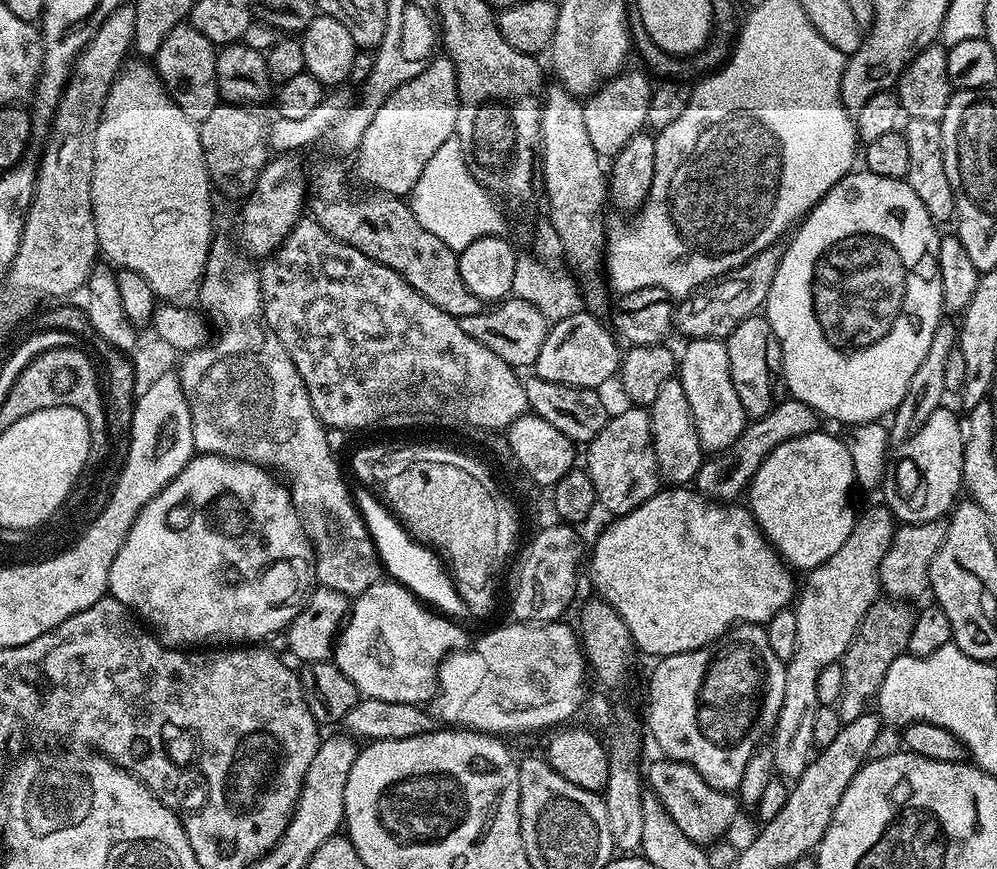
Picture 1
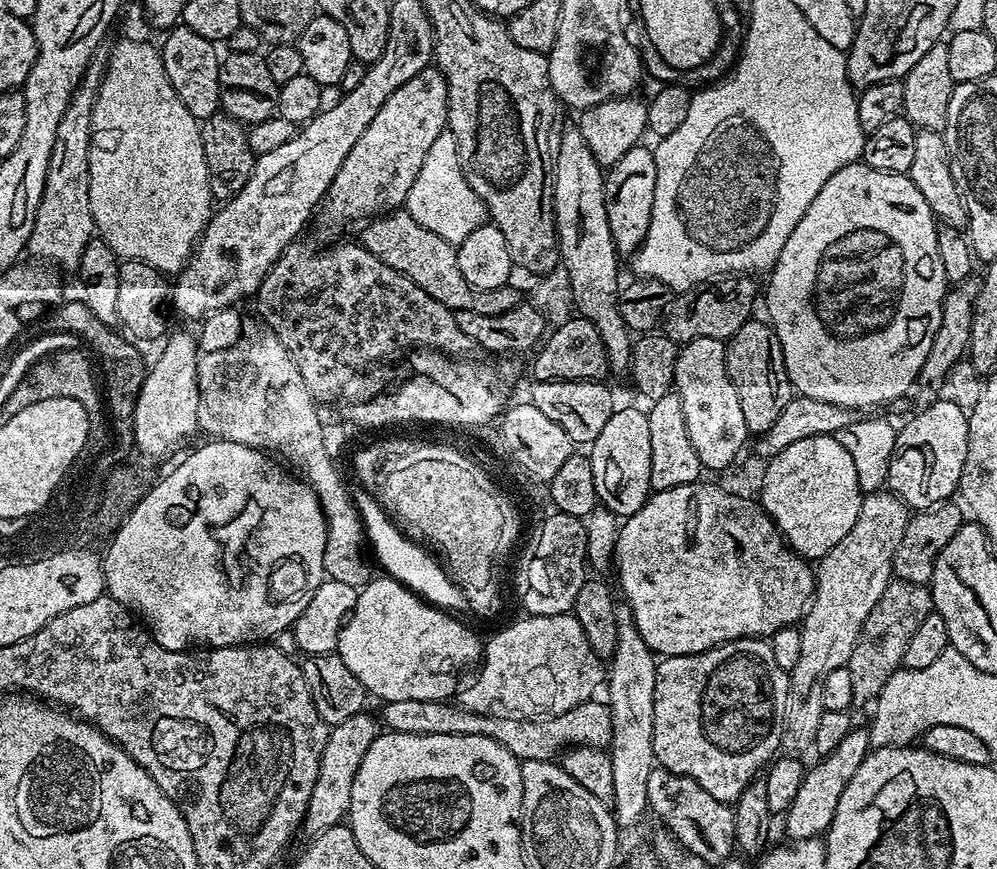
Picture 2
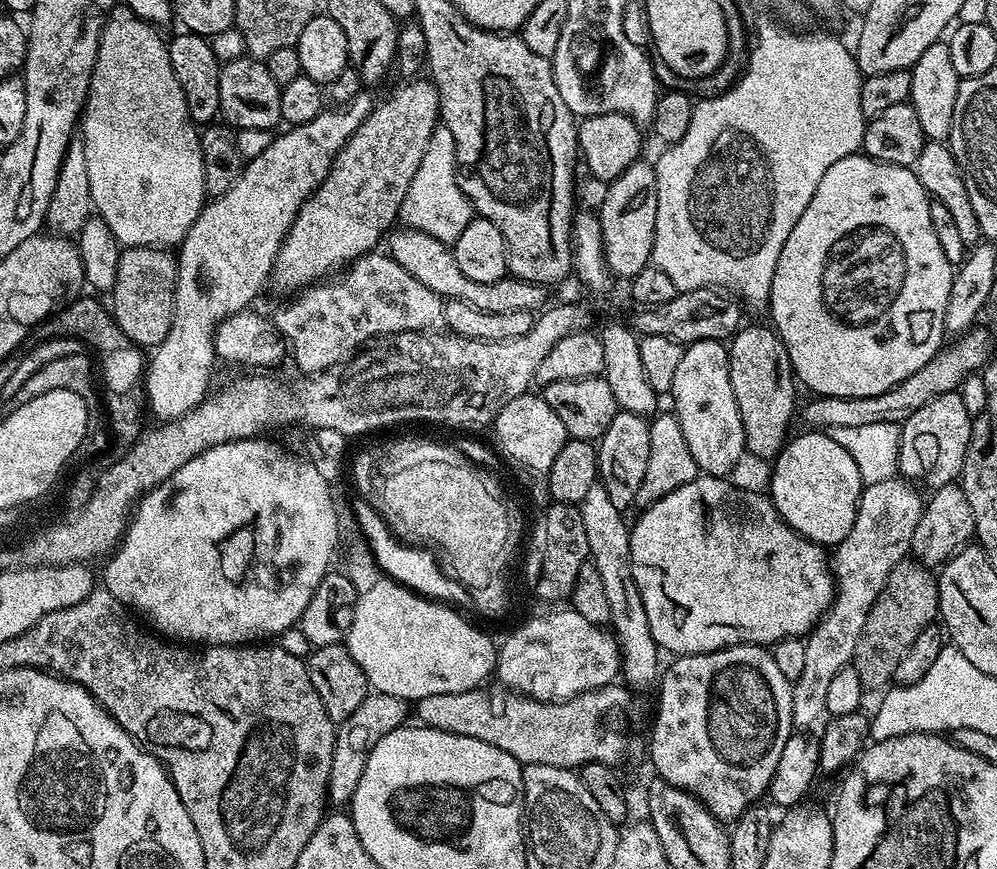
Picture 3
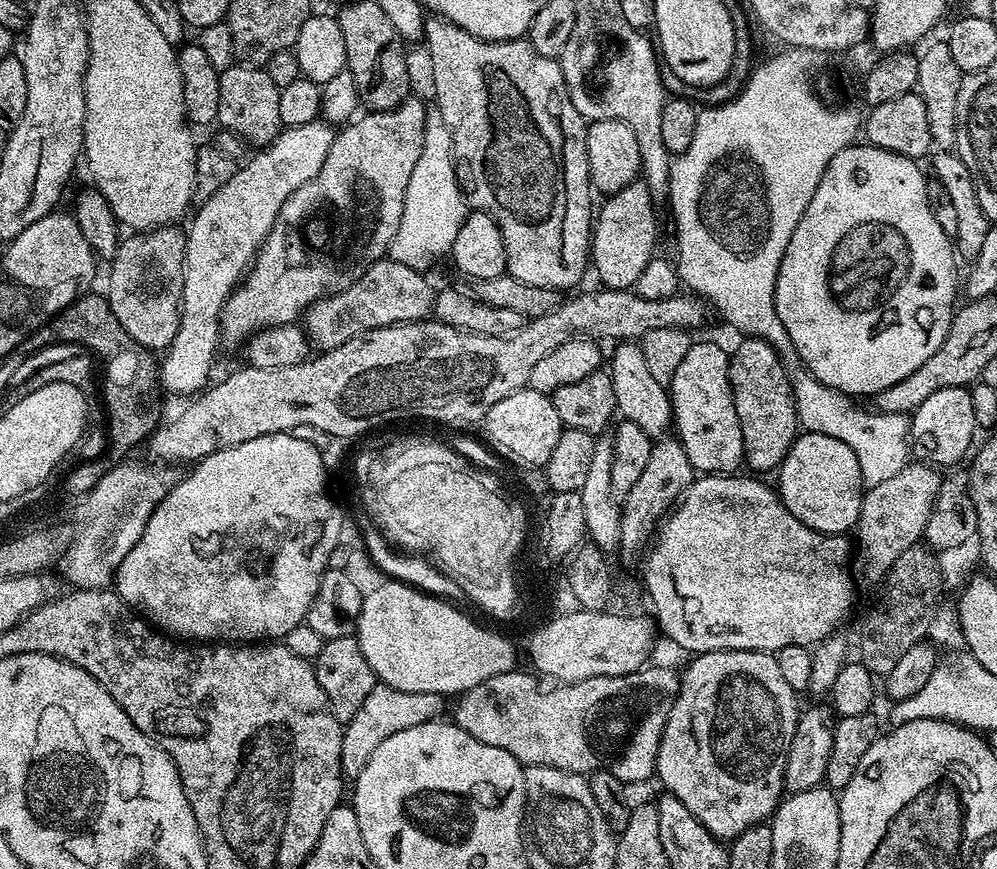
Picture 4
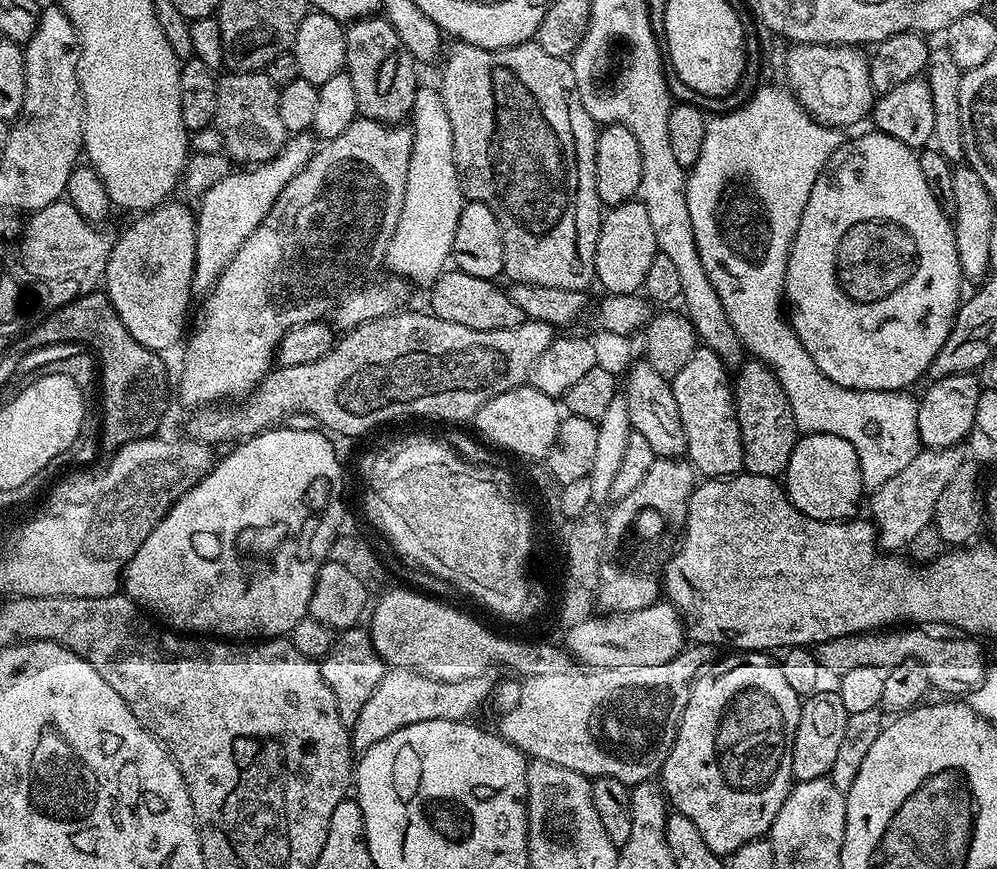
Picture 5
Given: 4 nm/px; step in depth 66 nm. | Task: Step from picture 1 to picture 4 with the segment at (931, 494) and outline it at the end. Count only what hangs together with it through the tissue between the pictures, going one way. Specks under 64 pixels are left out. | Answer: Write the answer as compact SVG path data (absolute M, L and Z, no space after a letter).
M946 386L946 390L937 390L930 394L930 398L926 398L926 402L922 402L922 406L918 406L915 412L911 413L910 452L921 464L956 466L964 455L969 455L976 432L978 433L978 425L974 418L971 391L967 387Z

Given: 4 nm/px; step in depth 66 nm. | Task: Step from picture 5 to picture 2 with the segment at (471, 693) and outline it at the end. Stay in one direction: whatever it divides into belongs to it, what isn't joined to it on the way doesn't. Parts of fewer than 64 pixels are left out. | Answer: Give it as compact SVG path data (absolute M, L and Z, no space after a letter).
M367 711L354 714L354 718L346 718L346 722L331 725L326 738L326 750L322 750L322 762L318 766L318 782L314 782L314 794L310 794L308 809L304 815L303 831L315 834L330 826L341 823L348 815L350 806L350 790L354 790L354 774L358 774L358 766L362 766L362 758L366 750L376 741L382 728Z

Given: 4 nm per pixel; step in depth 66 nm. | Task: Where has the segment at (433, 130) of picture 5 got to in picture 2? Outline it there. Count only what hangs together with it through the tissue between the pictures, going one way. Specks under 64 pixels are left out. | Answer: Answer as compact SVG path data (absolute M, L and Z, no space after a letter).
M445 130L434 138L430 150L426 150L426 162L422 162L422 170L418 170L418 178L414 178L414 186L410 186L410 194L406 201L406 210L418 222L418 226L426 226L426 230L434 230L438 238L459 246L478 226L486 223L484 204L470 190L470 182L466 182L464 171L460 169L460 159L456 149L454 134Z

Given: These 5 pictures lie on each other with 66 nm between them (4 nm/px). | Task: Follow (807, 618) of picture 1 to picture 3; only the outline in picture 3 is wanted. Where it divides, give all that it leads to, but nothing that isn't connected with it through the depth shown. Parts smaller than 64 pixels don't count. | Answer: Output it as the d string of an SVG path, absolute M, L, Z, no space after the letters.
M904 478L867 485L860 493L850 534L846 534L831 553L830 567L836 581L836 597L820 623L804 640L806 659L802 661L802 674L792 684L792 723L797 729L811 729L811 724L825 715L830 681L838 670L851 665L870 608L882 593L894 566L911 553L914 526L918 526L918 518L922 518L926 503L925 497L920 497L911 487L915 488Z

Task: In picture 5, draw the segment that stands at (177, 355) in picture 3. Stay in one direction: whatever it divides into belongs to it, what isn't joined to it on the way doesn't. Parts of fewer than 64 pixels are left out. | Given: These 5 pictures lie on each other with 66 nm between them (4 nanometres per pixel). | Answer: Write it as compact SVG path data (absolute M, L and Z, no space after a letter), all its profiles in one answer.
M311 131L289 135L288 143L285 144L284 149L273 160L267 160L264 164L257 164L247 170L229 171L228 176L222 178L222 182L216 183L211 190L206 190L204 196L199 197L200 212L198 208L195 213L196 261L194 262L194 278L192 279L193 293L207 294L212 291L212 287L218 282L218 278L224 273L226 266L234 258L234 254L238 254L242 242L246 242L246 238L250 238L250 234L254 234L254 230L258 230L262 218L266 218L266 214L270 214L278 194L282 194L284 187L302 171L306 166L306 162L310 162L310 158L315 154L317 147L317 141Z

